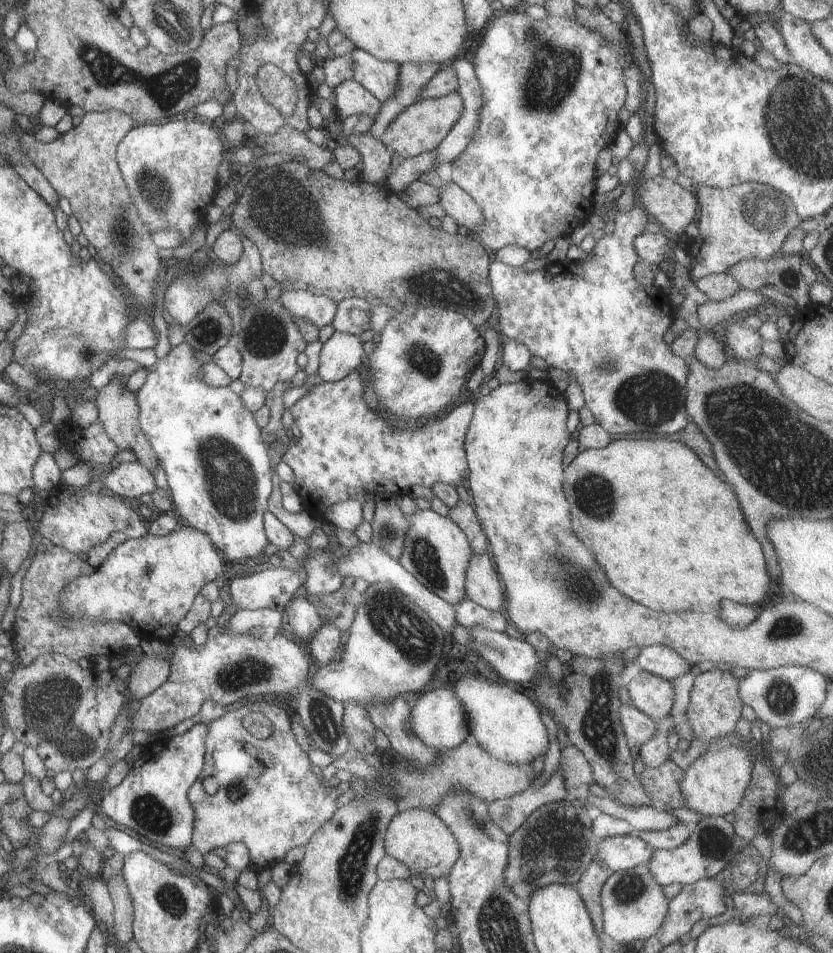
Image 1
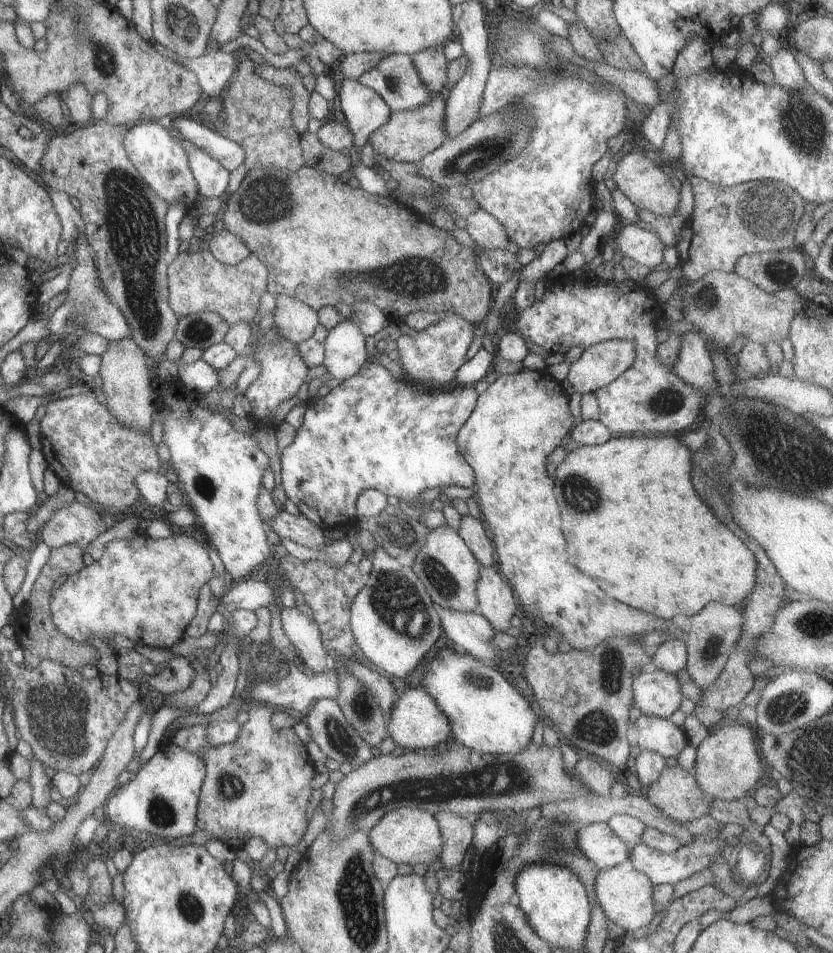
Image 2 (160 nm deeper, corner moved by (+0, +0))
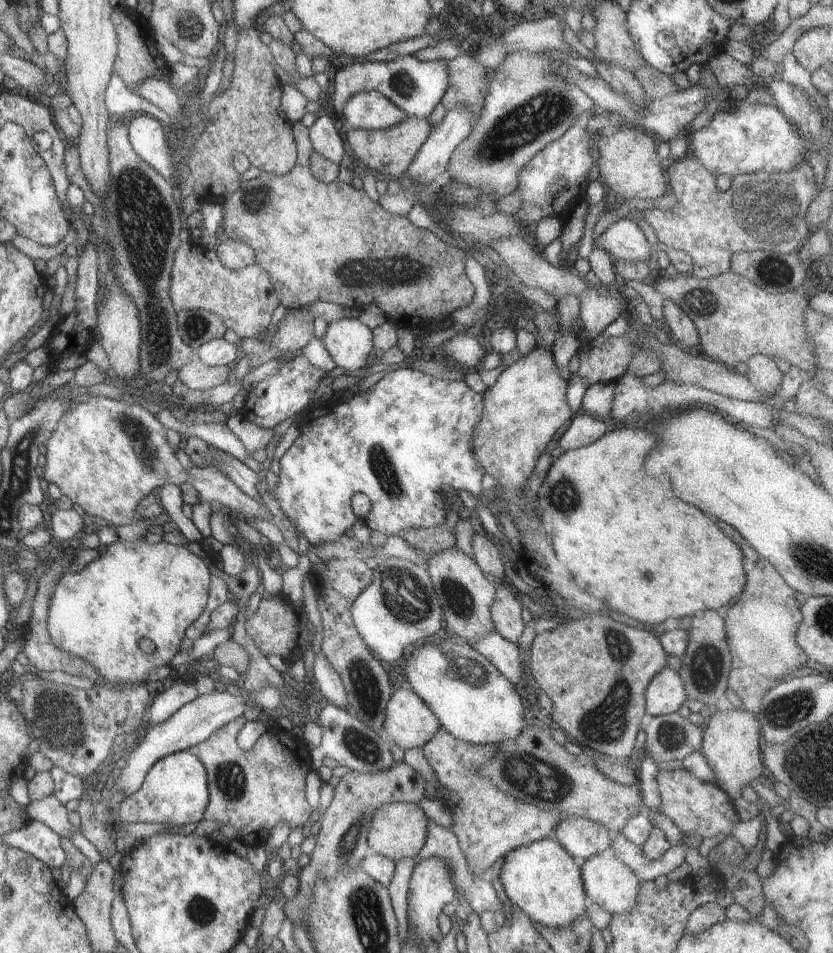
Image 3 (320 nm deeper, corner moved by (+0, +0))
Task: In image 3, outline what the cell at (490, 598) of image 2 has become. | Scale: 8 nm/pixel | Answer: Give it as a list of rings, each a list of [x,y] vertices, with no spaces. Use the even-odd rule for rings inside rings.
[[[496,582],[496,600],[491,608],[495,622],[495,631],[510,642],[516,643],[522,638],[525,623],[522,619],[522,603],[500,582]]]

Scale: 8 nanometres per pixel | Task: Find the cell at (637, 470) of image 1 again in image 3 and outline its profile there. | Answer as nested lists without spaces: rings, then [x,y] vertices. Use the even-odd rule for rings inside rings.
[[[623,427],[607,432],[596,442],[577,449],[564,451],[556,460],[553,460],[547,472],[547,480],[540,486],[538,496],[539,510],[544,516],[544,520],[552,524],[552,530],[548,530],[548,534],[550,534],[552,546],[556,550],[556,556],[560,552],[558,560],[568,569],[574,580],[578,582],[579,587],[585,593],[604,602],[608,606],[608,609],[612,608],[613,611],[622,612],[622,614],[626,614],[626,616],[630,616],[630,618],[634,618],[634,620],[638,620],[642,624],[650,624],[650,626],[662,624],[668,618],[683,618],[684,620],[688,620],[698,611],[710,609],[723,611],[744,590],[747,577],[747,562],[743,552],[735,542],[732,542],[731,538],[728,538],[728,535],[724,536],[718,530],[716,522],[712,518],[708,518],[704,512],[696,510],[694,506],[676,500],[674,494],[672,494],[672,482],[670,482],[668,476],[664,476],[664,478],[652,478],[652,476],[648,476],[642,470],[642,462],[644,462],[646,454],[654,446],[656,446],[656,434],[648,432],[647,429]]]

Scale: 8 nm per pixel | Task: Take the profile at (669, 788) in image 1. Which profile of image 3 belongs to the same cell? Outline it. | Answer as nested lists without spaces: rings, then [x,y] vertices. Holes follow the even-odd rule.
[[[687,769],[660,770],[657,783],[661,794],[661,812],[686,835],[695,832],[703,837],[729,837],[734,825],[740,821],[736,807],[725,790],[716,783],[698,779]]]

